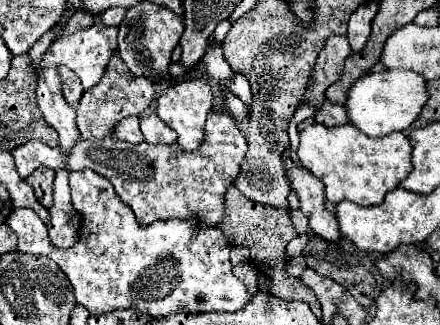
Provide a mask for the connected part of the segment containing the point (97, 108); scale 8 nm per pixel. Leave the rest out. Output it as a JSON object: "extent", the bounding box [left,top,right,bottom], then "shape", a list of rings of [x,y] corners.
{"extent":[76,54,154,138],"shape":[[[118,54],[112,56],[102,80],[82,94],[82,100],[76,108],[76,124],[82,138],[106,138],[112,134],[116,122],[126,116],[142,116],[154,98],[154,84],[146,76],[132,76],[128,66],[120,60]]]}

